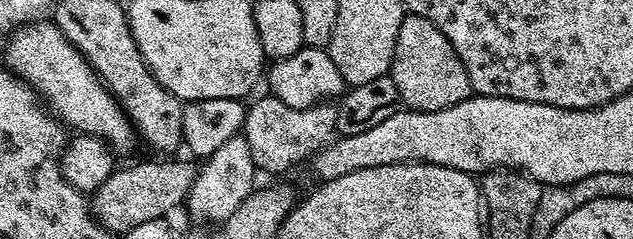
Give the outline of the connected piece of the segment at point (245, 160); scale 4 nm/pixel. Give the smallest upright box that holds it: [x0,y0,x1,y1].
[187,134,259,222]

